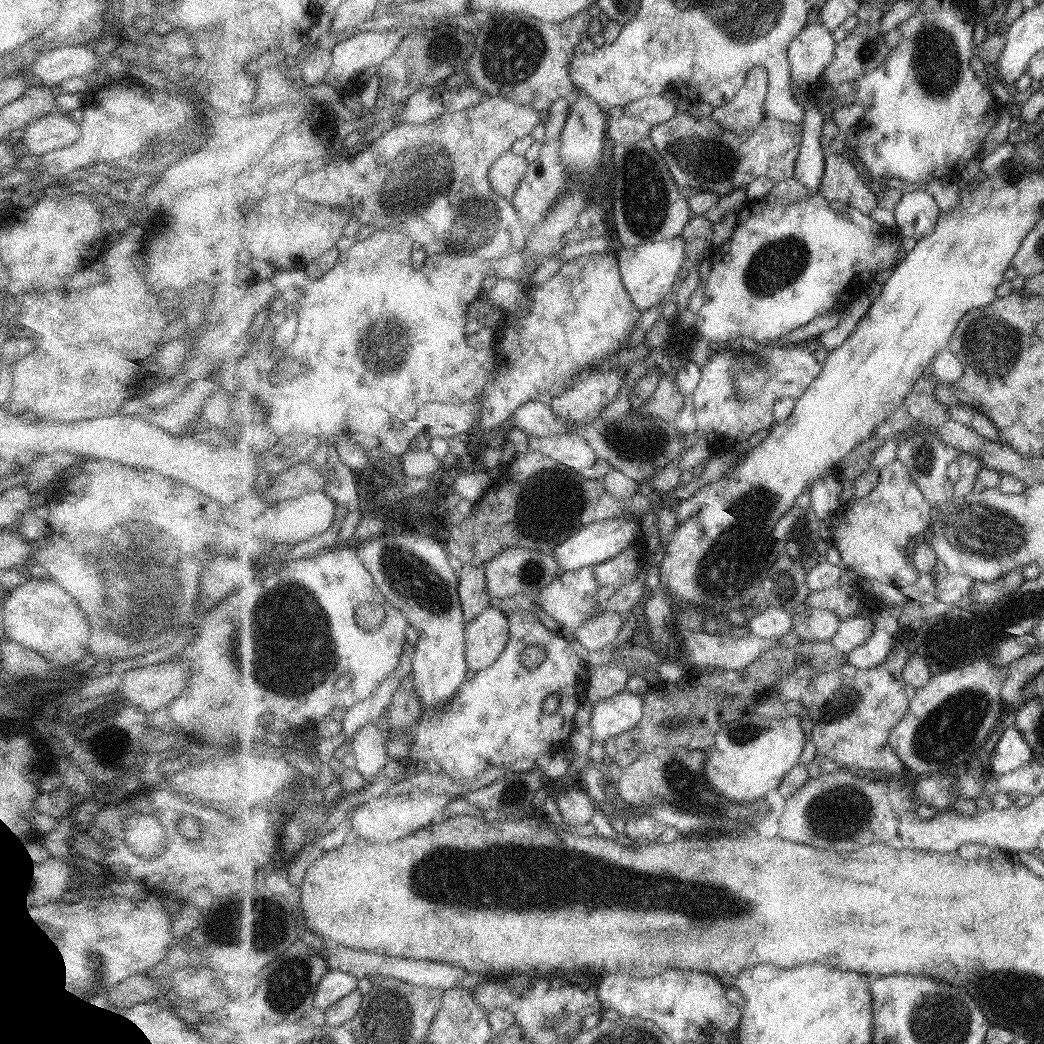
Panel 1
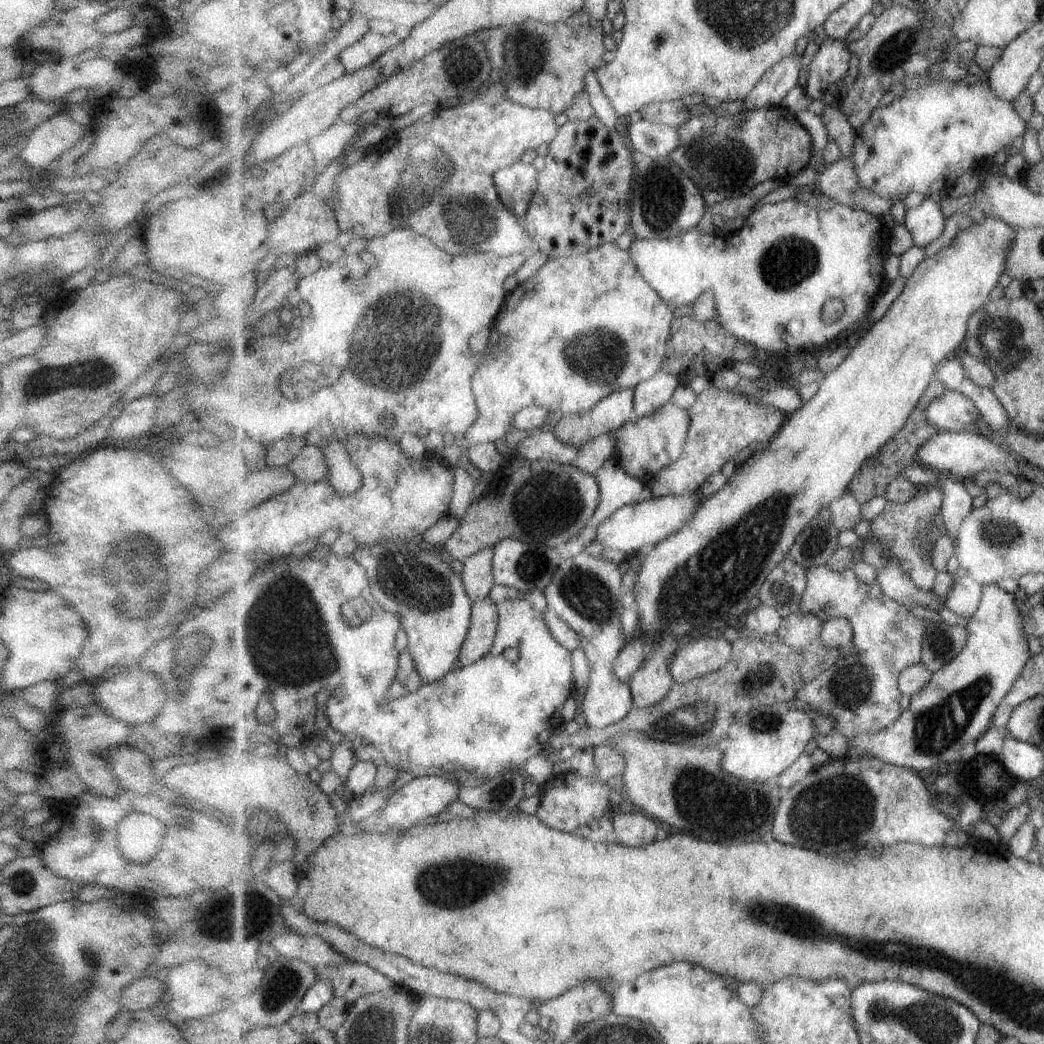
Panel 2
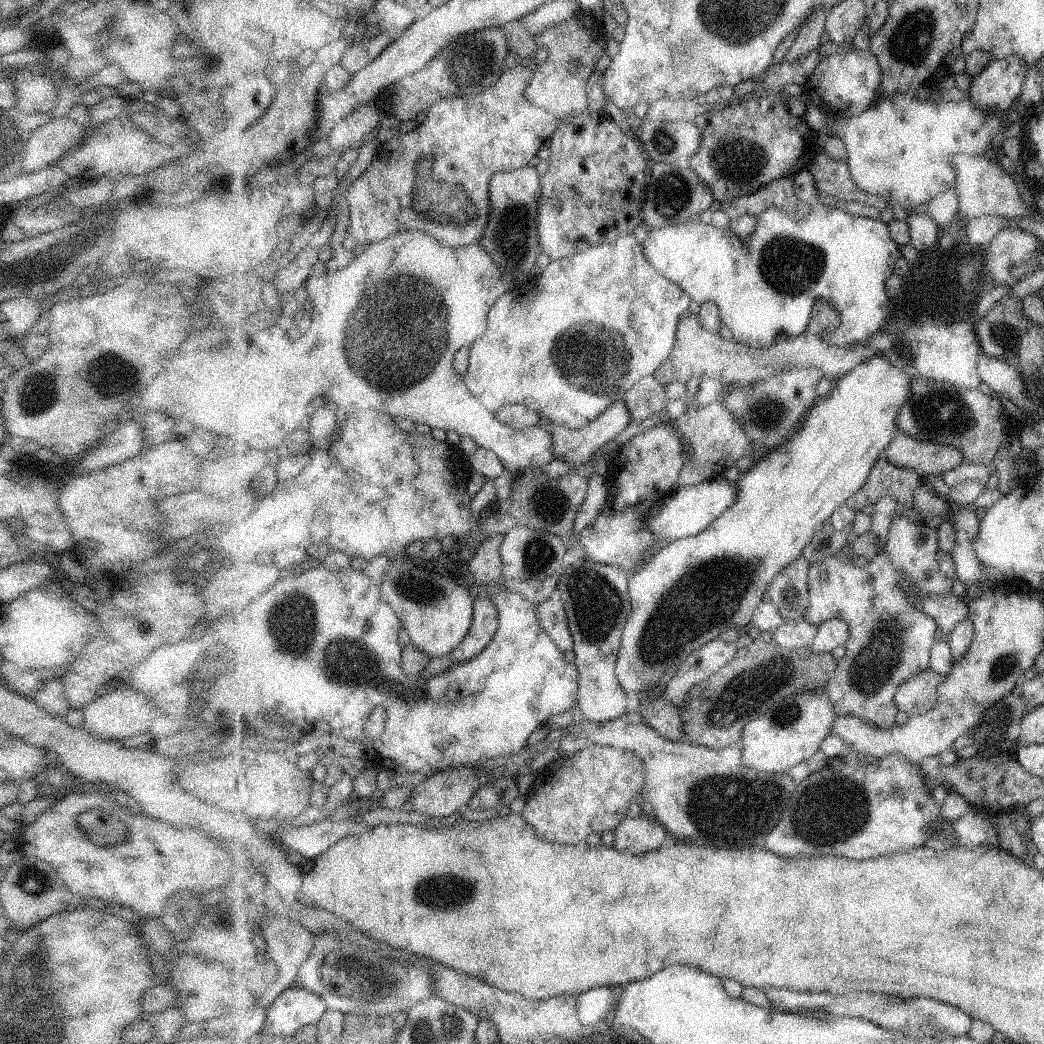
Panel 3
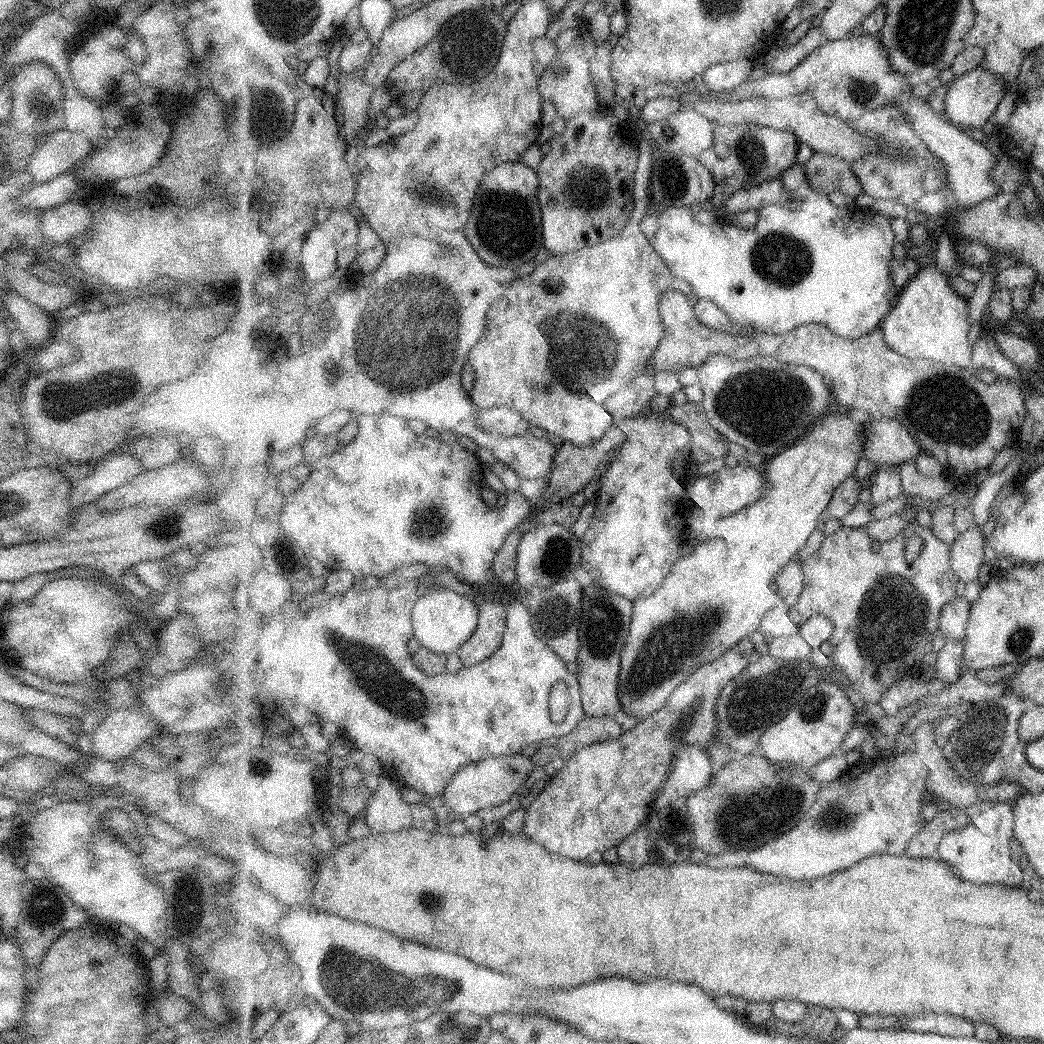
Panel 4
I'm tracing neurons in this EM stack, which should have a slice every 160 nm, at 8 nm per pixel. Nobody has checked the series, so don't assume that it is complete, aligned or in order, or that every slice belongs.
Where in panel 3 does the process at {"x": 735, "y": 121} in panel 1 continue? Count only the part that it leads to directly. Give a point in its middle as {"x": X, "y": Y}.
{"x": 809, "y": 39}

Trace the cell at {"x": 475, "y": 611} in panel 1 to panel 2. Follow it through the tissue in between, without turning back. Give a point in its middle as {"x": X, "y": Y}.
{"x": 477, "y": 575}

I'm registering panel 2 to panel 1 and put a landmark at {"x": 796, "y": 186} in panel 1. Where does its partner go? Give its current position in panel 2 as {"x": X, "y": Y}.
{"x": 804, "y": 188}

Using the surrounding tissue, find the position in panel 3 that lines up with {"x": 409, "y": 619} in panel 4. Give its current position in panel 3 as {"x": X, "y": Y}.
{"x": 402, "y": 612}

